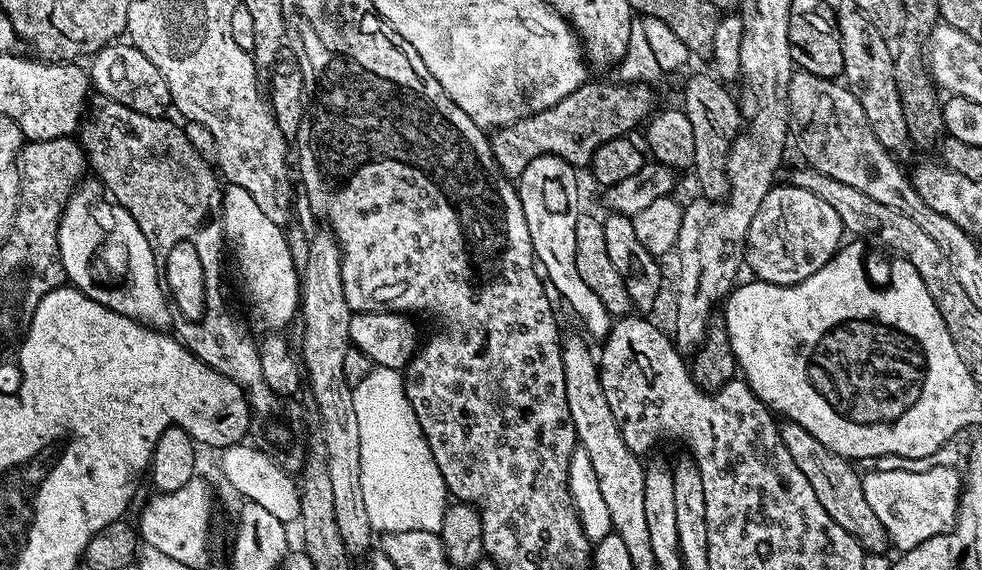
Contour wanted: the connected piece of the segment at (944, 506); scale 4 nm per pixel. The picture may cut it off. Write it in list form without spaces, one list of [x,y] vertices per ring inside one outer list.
[[[894,466],[890,470],[873,470],[864,472],[862,490],[866,494],[866,502],[870,502],[870,510],[878,514],[878,522],[888,531],[888,539],[893,549],[900,548],[901,553],[909,552],[922,542],[935,536],[949,532],[956,525],[956,517],[960,515],[960,494],[962,476],[955,467],[934,466],[933,468],[915,469],[911,466]]]

